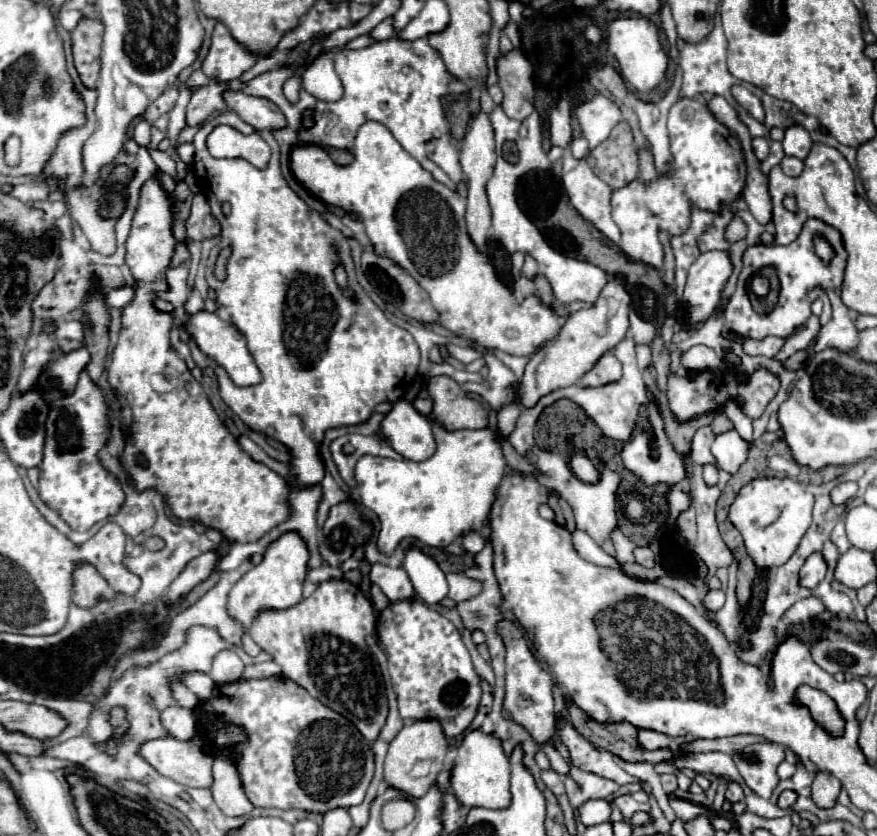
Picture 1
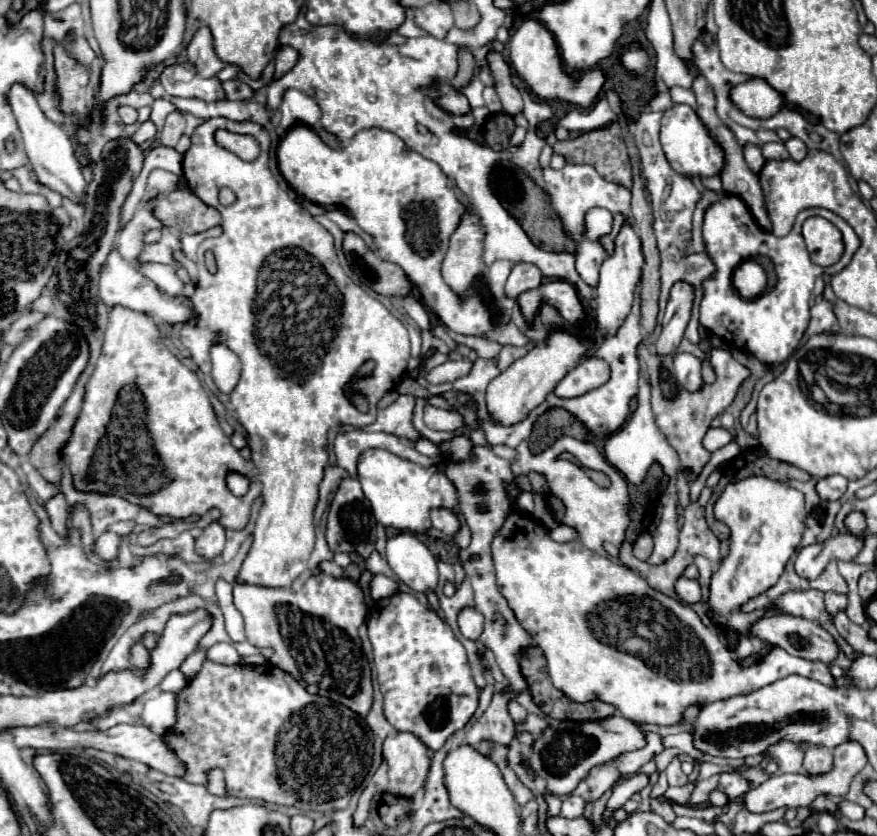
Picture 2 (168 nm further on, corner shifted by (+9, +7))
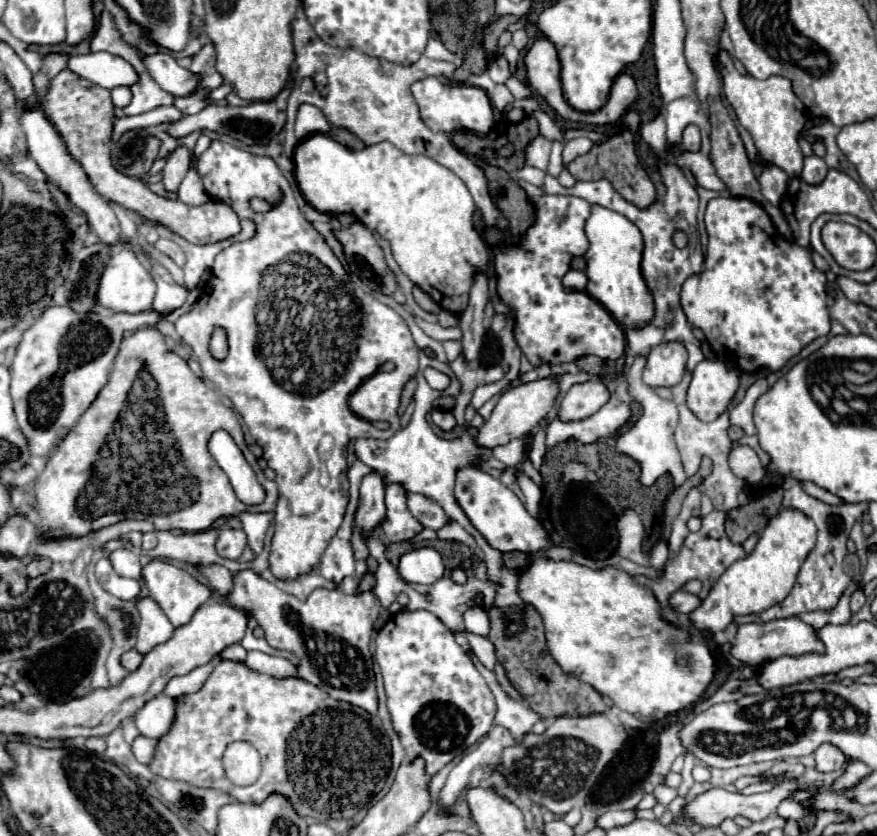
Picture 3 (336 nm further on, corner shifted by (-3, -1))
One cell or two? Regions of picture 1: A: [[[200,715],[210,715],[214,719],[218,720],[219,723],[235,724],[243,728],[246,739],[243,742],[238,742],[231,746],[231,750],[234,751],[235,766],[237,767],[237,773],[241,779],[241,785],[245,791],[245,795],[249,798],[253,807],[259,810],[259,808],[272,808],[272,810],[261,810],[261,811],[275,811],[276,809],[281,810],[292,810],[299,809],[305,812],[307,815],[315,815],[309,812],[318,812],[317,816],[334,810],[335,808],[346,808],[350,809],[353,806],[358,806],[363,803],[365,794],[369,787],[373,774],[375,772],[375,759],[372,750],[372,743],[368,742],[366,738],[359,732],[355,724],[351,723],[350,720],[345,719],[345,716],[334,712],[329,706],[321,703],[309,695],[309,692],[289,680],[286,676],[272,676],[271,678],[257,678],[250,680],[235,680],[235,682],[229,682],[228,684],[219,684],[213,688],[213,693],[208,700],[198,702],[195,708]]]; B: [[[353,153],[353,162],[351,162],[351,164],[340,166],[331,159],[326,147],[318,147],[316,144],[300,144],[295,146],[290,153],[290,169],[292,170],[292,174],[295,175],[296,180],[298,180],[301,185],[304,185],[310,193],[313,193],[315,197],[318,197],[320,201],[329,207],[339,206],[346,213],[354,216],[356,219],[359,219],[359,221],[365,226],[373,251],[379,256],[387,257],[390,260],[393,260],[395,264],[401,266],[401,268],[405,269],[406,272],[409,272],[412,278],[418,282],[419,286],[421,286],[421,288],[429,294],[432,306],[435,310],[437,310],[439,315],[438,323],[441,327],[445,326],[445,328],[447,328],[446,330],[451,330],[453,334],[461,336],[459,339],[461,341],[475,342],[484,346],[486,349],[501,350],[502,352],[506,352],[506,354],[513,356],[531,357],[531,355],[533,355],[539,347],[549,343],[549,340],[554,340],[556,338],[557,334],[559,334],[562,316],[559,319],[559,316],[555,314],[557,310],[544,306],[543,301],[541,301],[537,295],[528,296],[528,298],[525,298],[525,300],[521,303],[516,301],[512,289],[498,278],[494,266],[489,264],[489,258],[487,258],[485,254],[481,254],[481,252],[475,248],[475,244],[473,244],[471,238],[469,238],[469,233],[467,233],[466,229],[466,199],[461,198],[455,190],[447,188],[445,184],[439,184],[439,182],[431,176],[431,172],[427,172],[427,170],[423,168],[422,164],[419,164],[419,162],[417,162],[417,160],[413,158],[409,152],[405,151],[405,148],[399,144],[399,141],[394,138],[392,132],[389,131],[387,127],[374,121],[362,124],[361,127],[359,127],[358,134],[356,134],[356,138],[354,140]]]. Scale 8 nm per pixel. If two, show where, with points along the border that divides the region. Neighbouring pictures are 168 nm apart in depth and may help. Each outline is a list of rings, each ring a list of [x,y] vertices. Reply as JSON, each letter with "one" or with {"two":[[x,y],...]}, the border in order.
{"A":"one","B":"one"}

